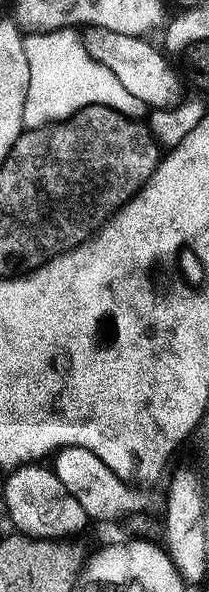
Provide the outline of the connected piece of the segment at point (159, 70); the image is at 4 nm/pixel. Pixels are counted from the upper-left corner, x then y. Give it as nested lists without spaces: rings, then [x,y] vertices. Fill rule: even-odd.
[[[106,29],[92,35],[93,38],[88,38],[87,48],[93,58],[103,67],[107,67],[107,71],[111,71],[111,75],[115,75],[115,79],[119,79],[119,83],[123,83],[123,87],[127,87],[127,91],[135,95],[135,99],[139,99],[150,110],[167,109],[178,103],[177,95],[181,91],[181,85],[177,82],[172,67],[165,62],[166,54],[160,48],[157,50],[149,39],[119,35]]]

